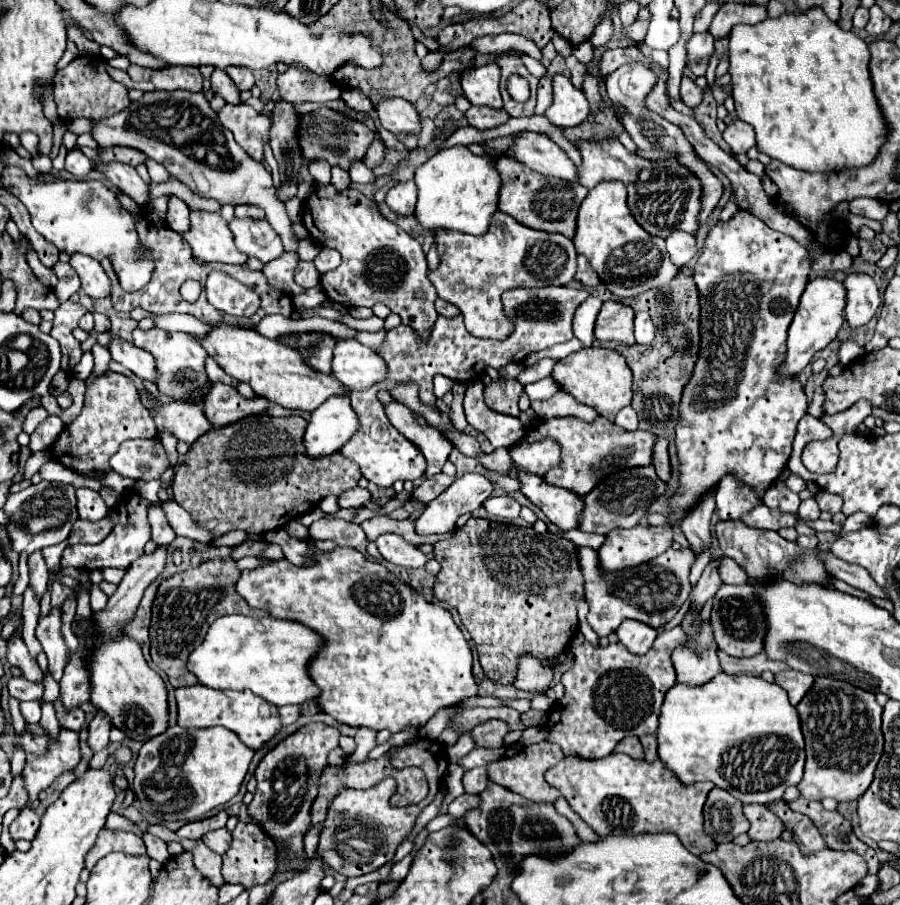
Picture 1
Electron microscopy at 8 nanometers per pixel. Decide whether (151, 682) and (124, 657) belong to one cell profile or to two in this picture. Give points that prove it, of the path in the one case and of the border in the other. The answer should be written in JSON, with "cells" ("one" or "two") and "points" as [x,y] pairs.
{"cells":"one","points":[[139,668]]}

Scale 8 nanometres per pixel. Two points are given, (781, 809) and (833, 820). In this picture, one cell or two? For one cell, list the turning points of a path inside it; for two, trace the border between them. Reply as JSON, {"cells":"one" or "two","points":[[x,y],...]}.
{"cells":"two","points":[[787,803],[793,811],[807,815],[811,819],[816,830],[819,830],[819,833],[824,837],[827,848]]}

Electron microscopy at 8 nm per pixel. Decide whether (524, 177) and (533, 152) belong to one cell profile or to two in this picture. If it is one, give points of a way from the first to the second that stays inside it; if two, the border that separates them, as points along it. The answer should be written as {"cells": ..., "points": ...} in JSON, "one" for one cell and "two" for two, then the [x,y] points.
{"cells":"two","points":[[507,154],[541,175],[558,177],[563,179],[563,181],[578,182]]}

